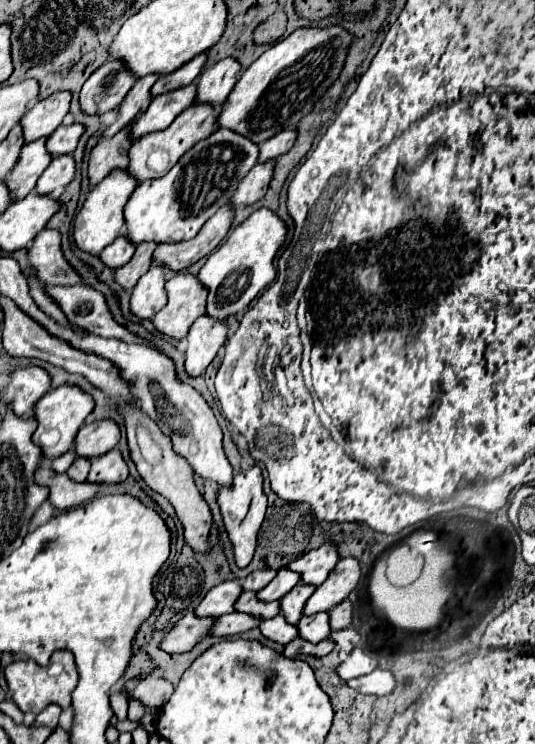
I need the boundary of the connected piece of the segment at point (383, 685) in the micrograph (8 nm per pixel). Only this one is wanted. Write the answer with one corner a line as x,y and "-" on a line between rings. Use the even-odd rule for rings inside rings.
372,670
370,674
364,674
360,678
352,678
346,682
350,688
362,692
362,694
374,694
374,696
384,696
388,694
388,690
392,690
394,686
394,678
392,672
388,670

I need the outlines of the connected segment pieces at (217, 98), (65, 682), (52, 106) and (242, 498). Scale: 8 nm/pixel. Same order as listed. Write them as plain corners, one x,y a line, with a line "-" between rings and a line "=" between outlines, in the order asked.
224,58
216,62
212,68
204,70
198,76
198,90
194,104
222,106
224,98
228,98
232,86
236,84
238,74
240,74
240,64
232,58
=
58,650
50,656
48,666
38,666
32,660
16,660
4,668
4,676
8,682
8,688
12,690
12,700
22,712
34,712
40,714
46,706
58,704
60,708
70,708
72,704
72,692
78,684
78,670
72,652
=
56,92
44,100
38,100
26,114
20,118
24,144
30,144
38,138
44,138
52,134
62,122
62,118
68,114
70,108
70,94
68,92
=
258,466
234,474
232,490
218,490
218,504
224,520
224,528
228,532
228,540
234,550
234,562
238,568
246,568
254,556
258,530
264,522
266,514
266,496
262,492
262,472

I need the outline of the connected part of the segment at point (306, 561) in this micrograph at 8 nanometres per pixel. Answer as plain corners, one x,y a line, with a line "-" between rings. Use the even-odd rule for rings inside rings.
326,542
318,550
310,550
308,554
290,562
288,570
300,574
302,584
318,586
320,582
324,582
324,578
328,576
328,570
332,570
332,566
336,566
338,560
340,556
336,546
332,542

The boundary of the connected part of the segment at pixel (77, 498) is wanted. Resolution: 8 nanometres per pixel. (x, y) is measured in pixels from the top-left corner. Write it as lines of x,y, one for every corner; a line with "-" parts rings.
44,460
34,474
34,482
46,486
50,490
48,500
60,512
76,508
88,500
92,500
98,492
98,486
90,486
90,482
72,482
66,474
56,474
50,468
50,462

